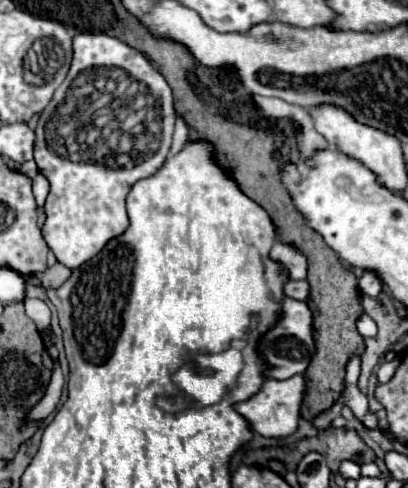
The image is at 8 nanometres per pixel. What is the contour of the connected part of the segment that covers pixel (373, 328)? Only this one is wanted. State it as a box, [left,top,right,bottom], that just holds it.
[357,314,377,336]

